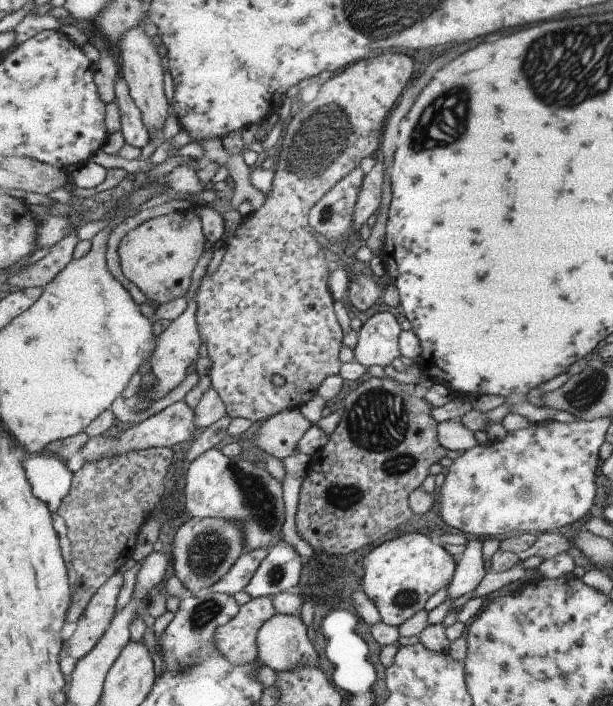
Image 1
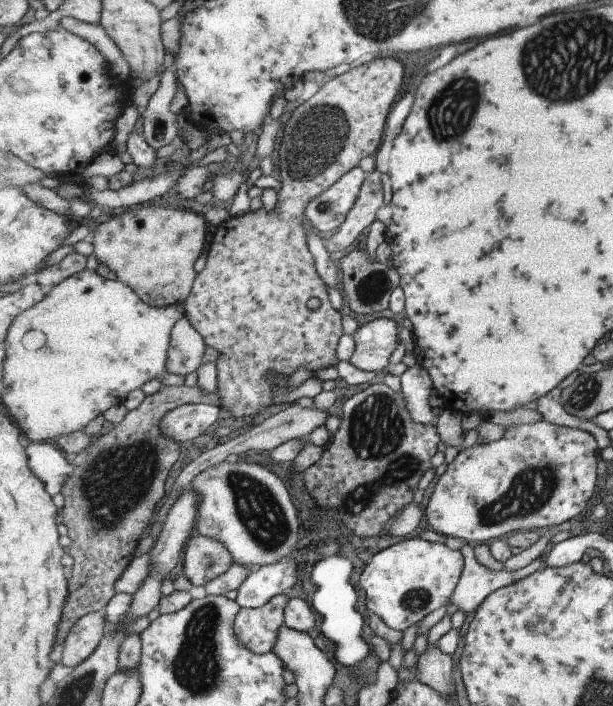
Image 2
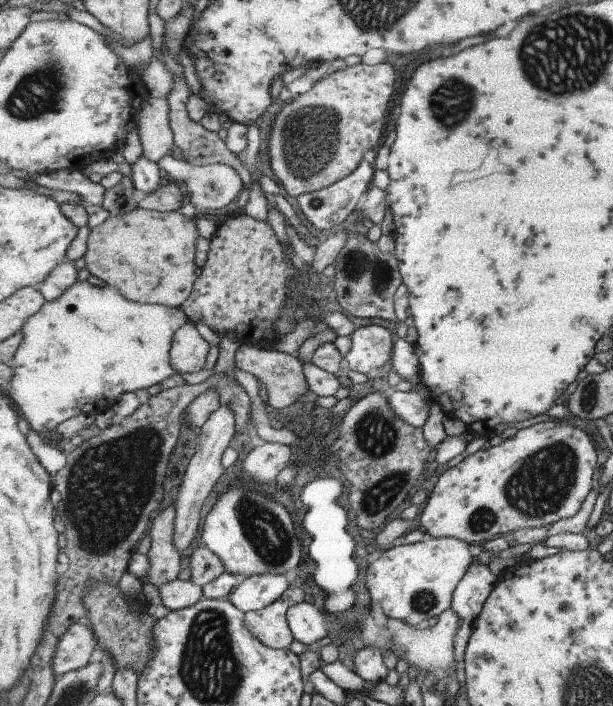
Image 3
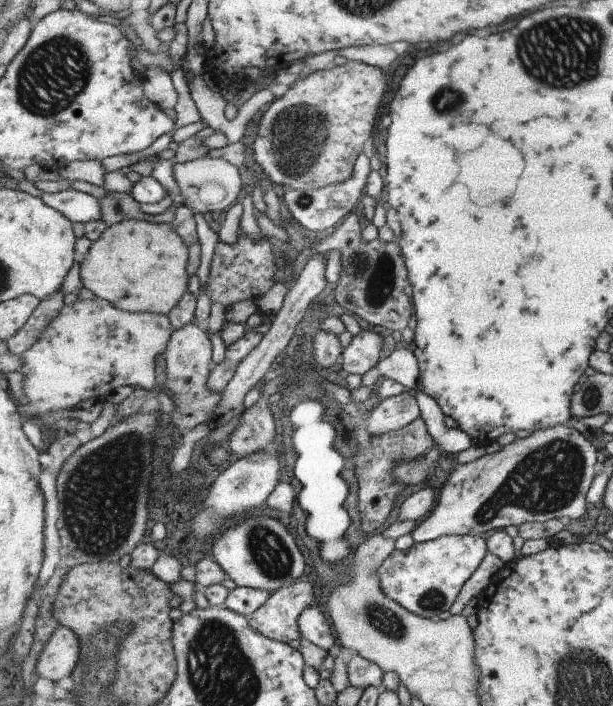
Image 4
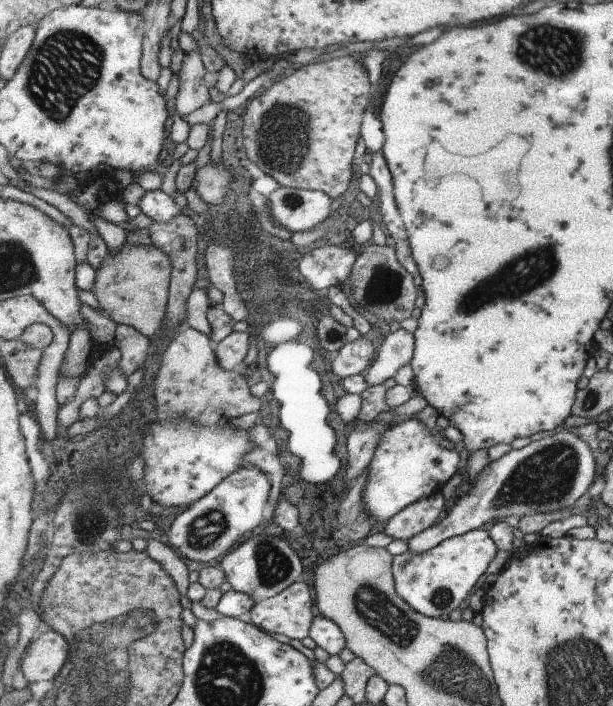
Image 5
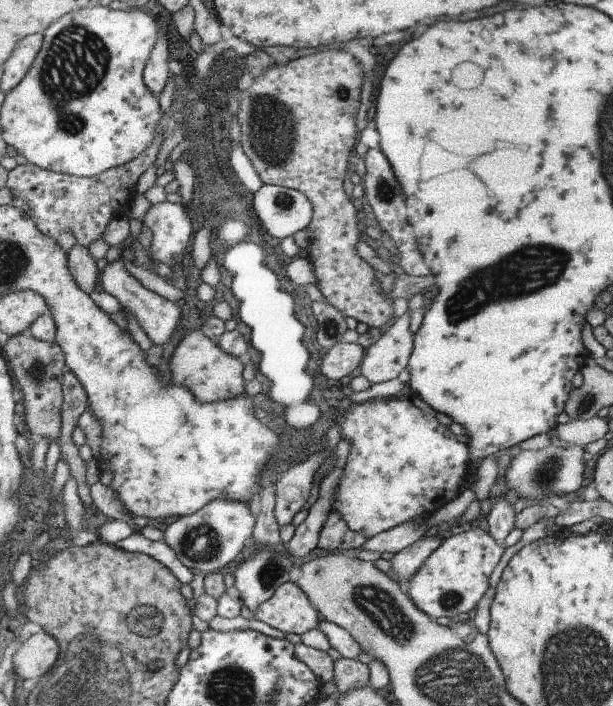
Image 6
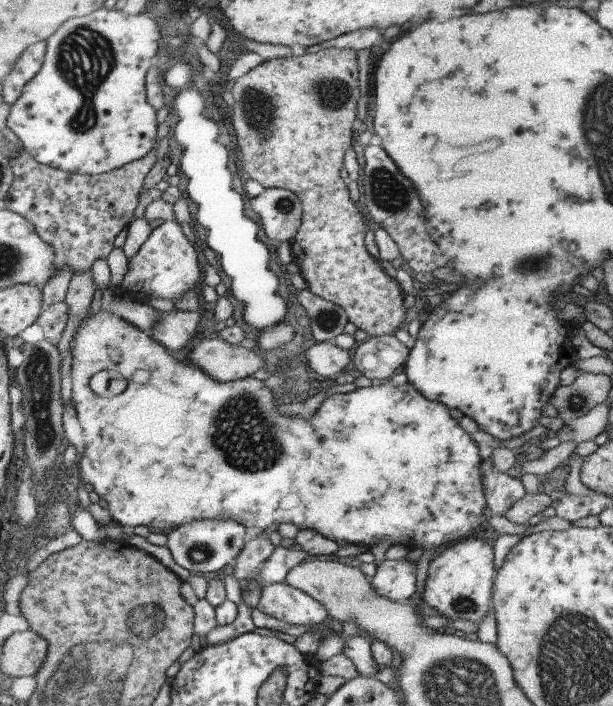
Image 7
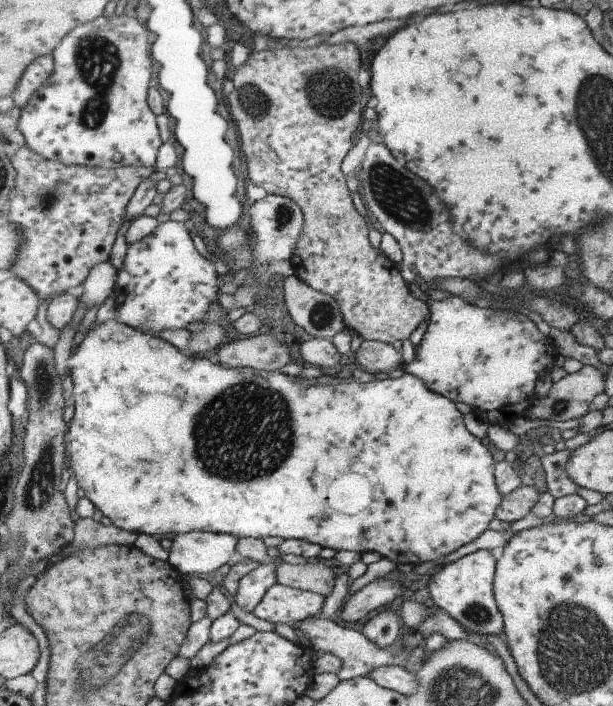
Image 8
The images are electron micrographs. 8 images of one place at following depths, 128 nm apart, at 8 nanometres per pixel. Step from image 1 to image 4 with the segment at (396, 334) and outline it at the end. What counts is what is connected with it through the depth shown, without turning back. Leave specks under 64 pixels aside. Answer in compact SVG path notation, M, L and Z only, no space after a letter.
M362 330L359 334L356 334L351 341L351 344L344 349L342 354L342 368L351 374L365 374L369 372L371 368L375 368L379 364L379 354L383 352L383 336L373 330Z

